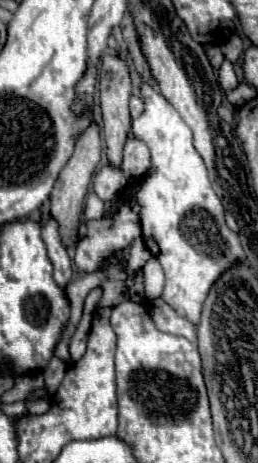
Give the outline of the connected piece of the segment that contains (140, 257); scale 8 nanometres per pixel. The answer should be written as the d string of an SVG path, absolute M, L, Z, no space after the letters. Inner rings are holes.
M139 237L139 239L135 239L135 241L131 243L131 249L129 249L129 257L127 257L127 273L129 273L127 285L129 285L129 287L131 287L131 277L133 277L135 269L143 267L143 265L149 261L149 257L151 257L151 253L149 253L149 249L147 249L145 241L143 241L141 237Z

